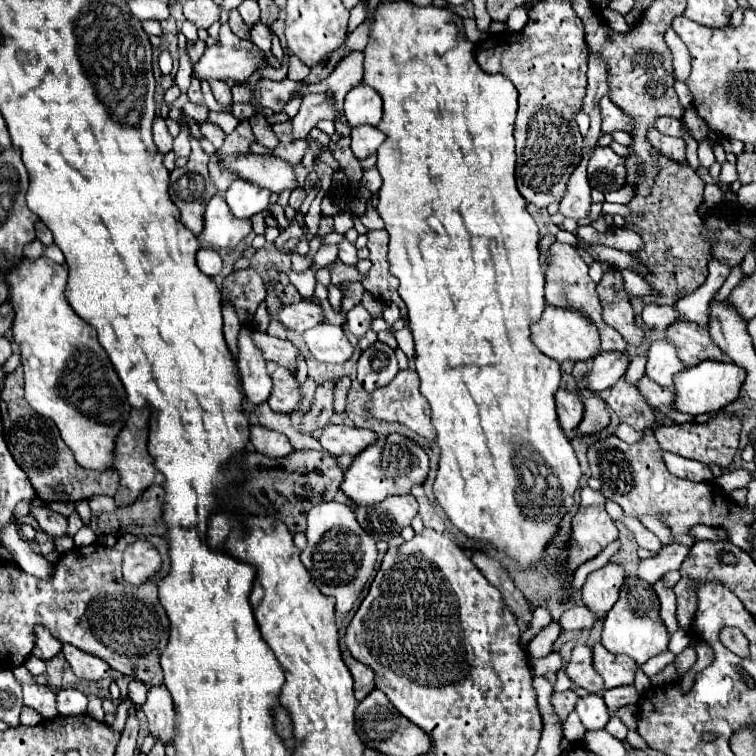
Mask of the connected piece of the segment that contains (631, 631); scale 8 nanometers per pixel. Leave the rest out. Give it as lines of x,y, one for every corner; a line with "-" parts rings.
627,577
625,579
617,603
613,605
613,609
605,617
601,643
611,653
629,655
637,665
643,665
651,657
667,651
669,633
663,627
663,621
659,617
659,599
653,591
653,585
639,581
639,577

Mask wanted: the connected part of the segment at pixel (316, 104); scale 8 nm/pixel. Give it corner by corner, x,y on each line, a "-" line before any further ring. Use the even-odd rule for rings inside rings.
317,93
317,95
305,95
299,113
293,117
293,137
303,139
309,135
309,131
321,121
337,117
337,105
333,93

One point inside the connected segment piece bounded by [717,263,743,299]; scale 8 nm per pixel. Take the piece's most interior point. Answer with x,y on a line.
735,276

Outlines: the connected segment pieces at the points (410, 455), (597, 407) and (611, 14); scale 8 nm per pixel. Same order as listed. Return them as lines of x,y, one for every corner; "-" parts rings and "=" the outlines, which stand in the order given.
391,433
383,439
377,439
373,445
365,447
351,463
341,483
341,491
359,505
373,505
383,501
389,495
411,493
411,487
423,483
429,473
429,457
421,445
413,439
=
583,383
577,385
577,391
579,391
583,405
585,405
585,417
577,427
579,435
591,435
591,433
605,429
609,425
609,411
605,409
605,403
601,399
597,399
595,393
587,391
=
607,7
607,9
603,9
603,17
605,17
605,21
607,21
615,31
619,31
619,33
625,33
625,31
629,31
629,29
631,29
631,27
625,23
623,15
619,15
617,11
611,11
609,7

